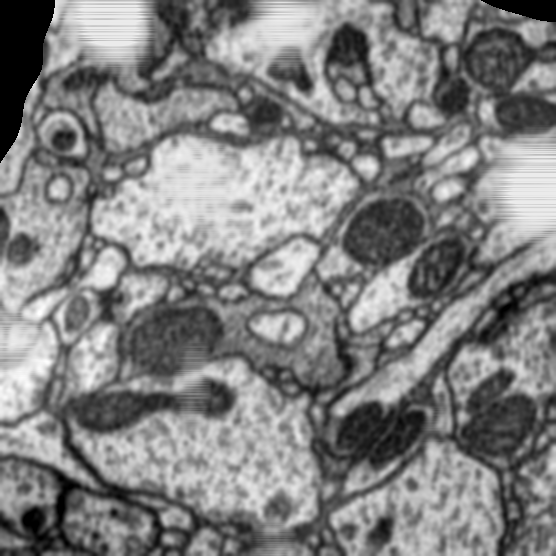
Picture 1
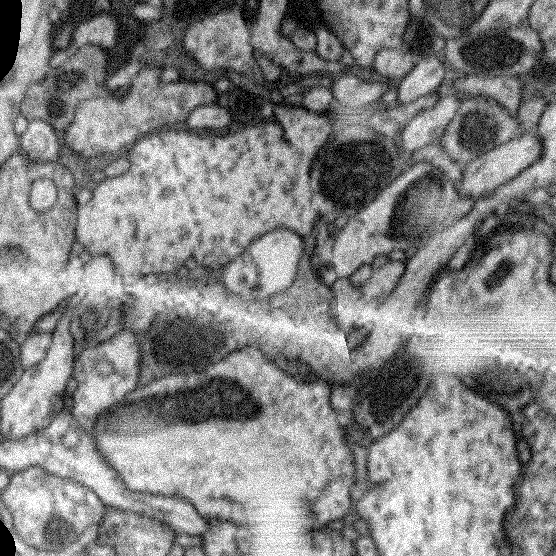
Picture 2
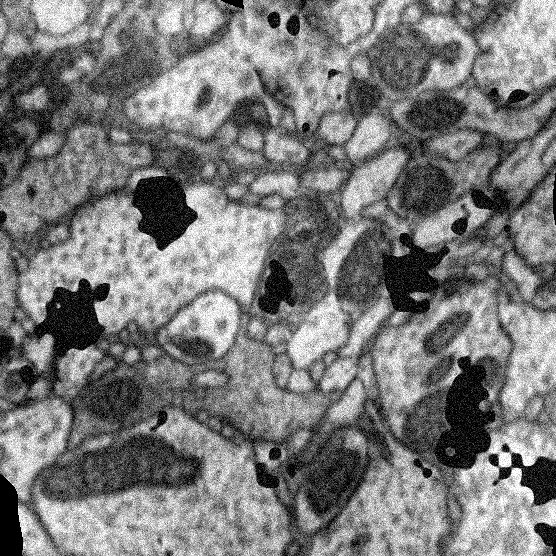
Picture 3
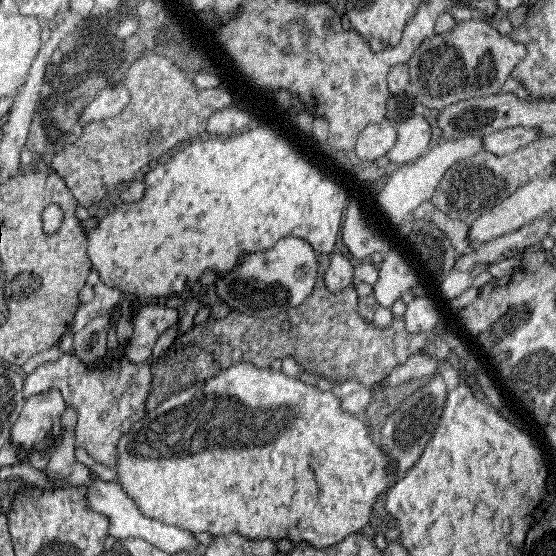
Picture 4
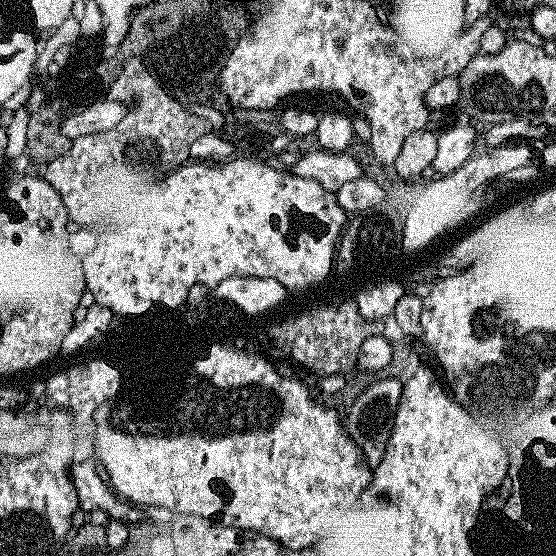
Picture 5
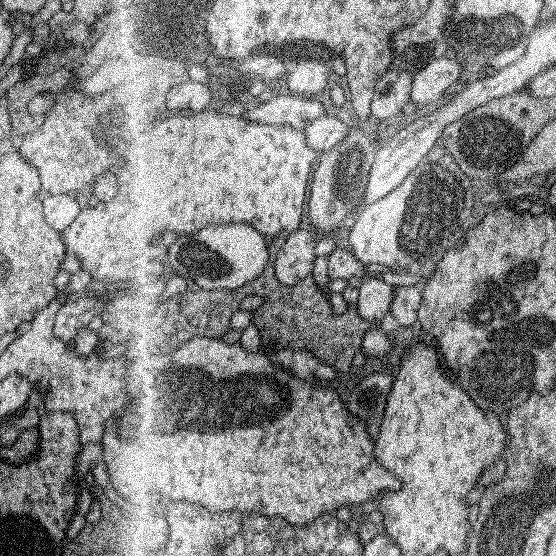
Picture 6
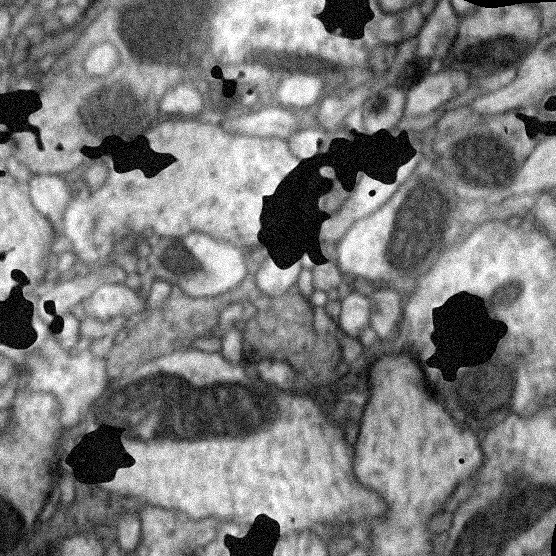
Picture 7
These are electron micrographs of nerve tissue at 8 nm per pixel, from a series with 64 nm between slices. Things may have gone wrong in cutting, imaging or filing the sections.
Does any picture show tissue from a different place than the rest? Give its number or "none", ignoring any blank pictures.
none

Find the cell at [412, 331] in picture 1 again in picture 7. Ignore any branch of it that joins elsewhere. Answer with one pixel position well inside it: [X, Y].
[355, 309]

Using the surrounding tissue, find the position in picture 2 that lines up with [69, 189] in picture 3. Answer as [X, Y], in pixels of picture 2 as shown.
[132, 124]

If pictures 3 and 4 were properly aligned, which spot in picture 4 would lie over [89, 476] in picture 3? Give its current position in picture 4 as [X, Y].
[163, 436]

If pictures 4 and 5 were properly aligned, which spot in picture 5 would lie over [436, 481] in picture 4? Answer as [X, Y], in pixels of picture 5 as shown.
[399, 485]

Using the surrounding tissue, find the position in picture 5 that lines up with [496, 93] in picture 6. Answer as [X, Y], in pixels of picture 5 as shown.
[523, 158]

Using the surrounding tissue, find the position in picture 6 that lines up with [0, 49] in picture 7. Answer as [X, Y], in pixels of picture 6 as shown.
[6, 69]

